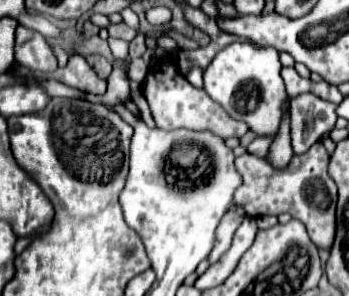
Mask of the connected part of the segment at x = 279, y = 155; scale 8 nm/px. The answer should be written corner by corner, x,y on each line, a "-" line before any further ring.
289,100
285,104
285,116
281,120
281,126
277,130
277,136
271,144
271,150
269,150
269,160
273,166
277,168
283,168
293,156
293,150
291,150
291,126
289,126

